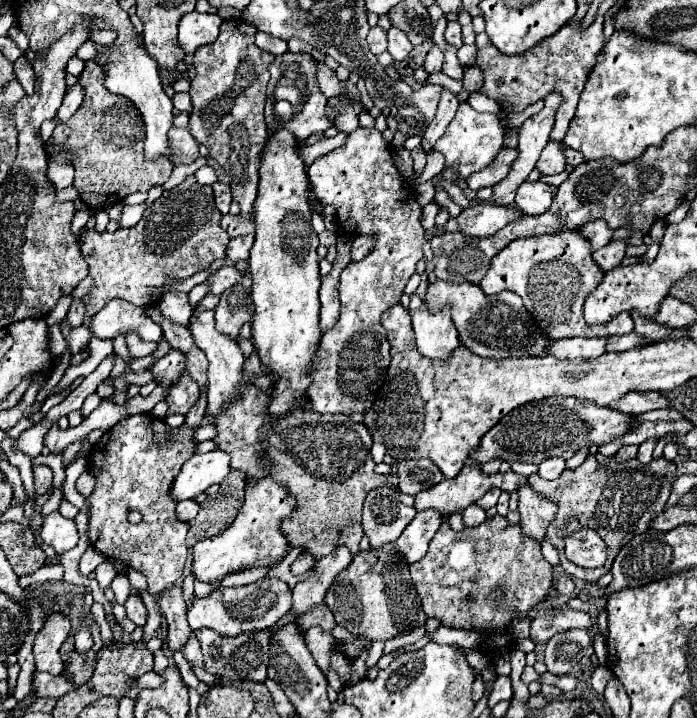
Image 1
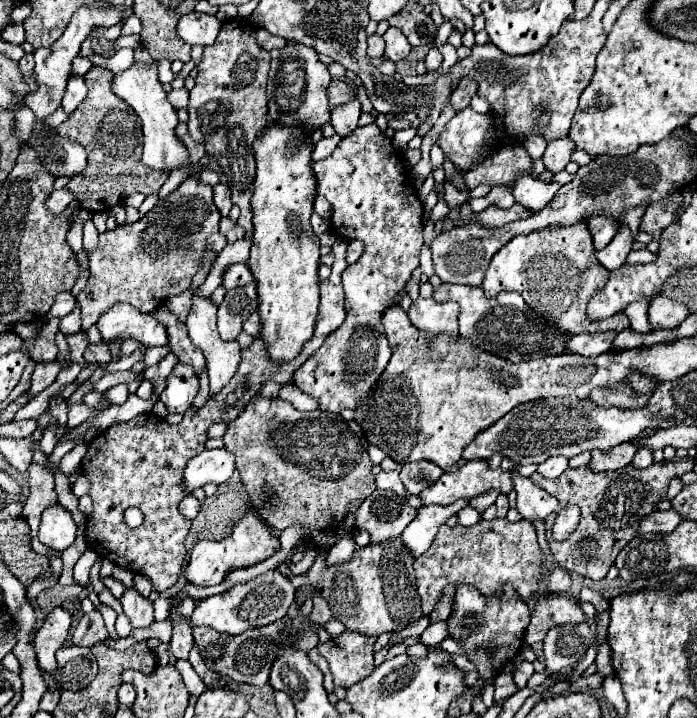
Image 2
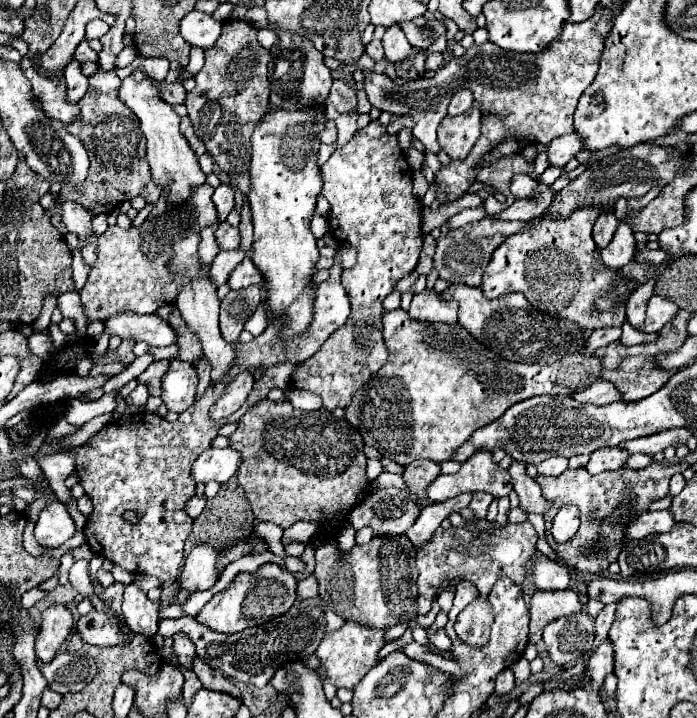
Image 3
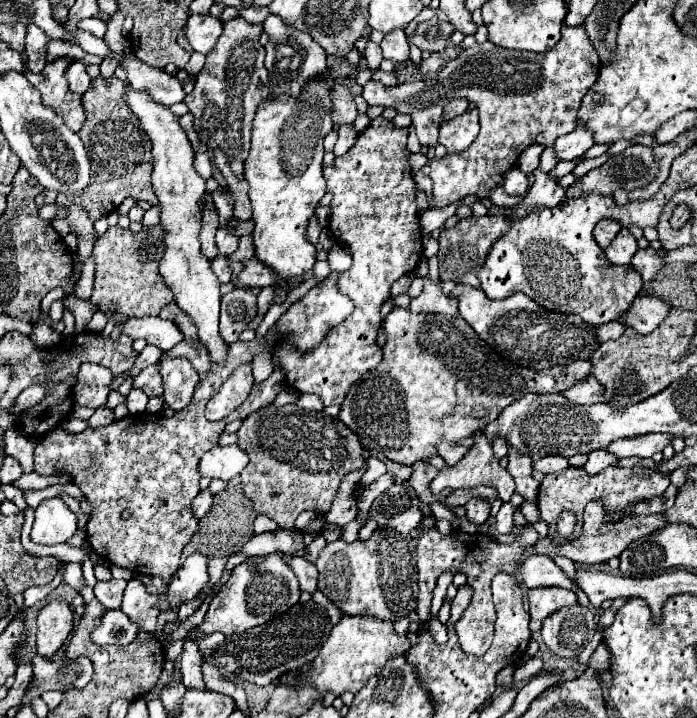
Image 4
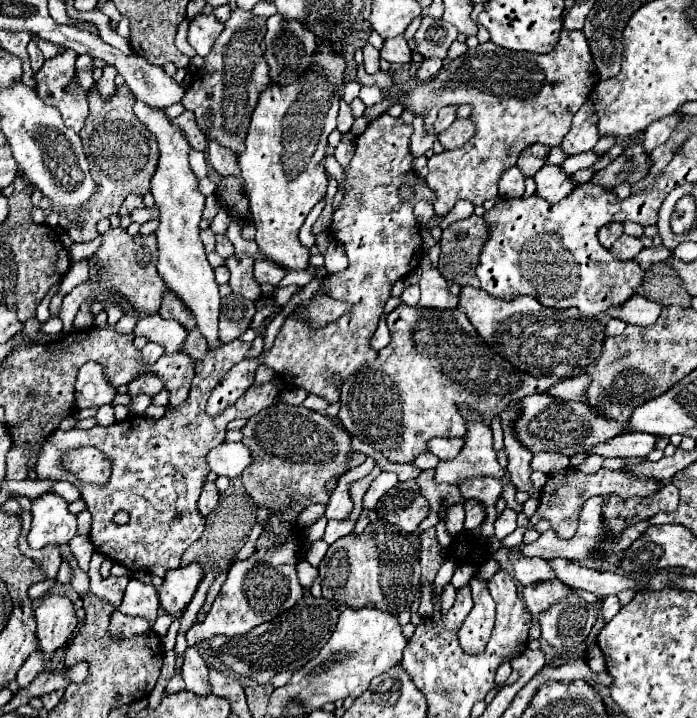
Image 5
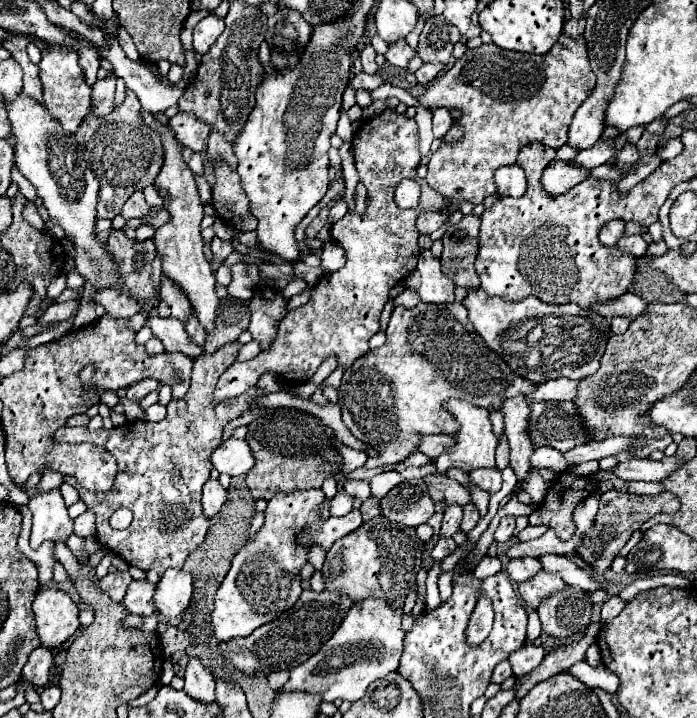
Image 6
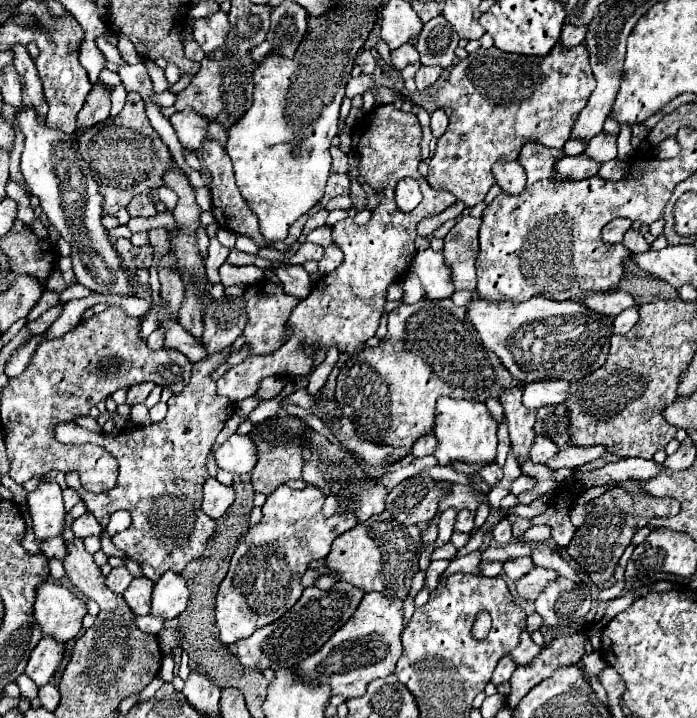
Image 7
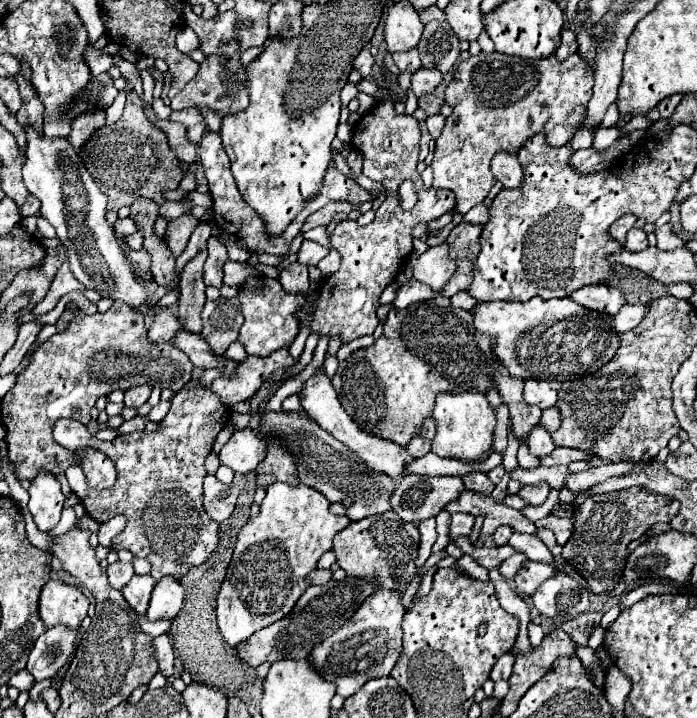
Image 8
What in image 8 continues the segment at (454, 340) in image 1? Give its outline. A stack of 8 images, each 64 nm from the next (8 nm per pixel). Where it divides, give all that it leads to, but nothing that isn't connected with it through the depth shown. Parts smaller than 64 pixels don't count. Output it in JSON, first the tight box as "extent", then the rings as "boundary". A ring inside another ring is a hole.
{"extent":[412,242,456,292],"boundary":[[[448,242],[428,248],[416,260],[412,260],[414,278],[428,284],[434,292],[442,290],[450,276],[456,272],[456,262],[448,254]]]}

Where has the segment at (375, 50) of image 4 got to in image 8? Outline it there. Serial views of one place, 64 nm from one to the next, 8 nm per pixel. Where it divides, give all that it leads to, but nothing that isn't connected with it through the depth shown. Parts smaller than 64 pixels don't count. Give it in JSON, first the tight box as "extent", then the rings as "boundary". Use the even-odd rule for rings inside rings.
{"extent":[354,48,374,78],"boundary":[[[364,48],[364,50],[356,56],[356,60],[354,60],[354,68],[360,72],[362,78],[366,78],[366,76],[370,74],[372,64],[374,64],[374,58],[372,58],[372,54],[368,52],[368,48]]]}

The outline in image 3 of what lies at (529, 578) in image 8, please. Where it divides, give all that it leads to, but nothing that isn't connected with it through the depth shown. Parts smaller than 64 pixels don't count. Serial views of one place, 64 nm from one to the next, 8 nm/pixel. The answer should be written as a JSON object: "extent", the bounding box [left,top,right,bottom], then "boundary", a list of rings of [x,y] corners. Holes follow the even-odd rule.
{"extent":[530,590,582,642],"boundary":[[[536,590],[530,600],[530,642],[542,638],[542,628],[548,620],[570,616],[582,608],[574,590]]]}

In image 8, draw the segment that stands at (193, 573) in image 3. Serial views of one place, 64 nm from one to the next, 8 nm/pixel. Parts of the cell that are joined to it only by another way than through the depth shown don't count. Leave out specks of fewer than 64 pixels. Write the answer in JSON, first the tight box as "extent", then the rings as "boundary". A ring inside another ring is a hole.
{"extent":[146,576,184,620],"boundary":[[[166,576],[154,586],[146,618],[148,620],[160,620],[160,618],[172,620],[182,608],[182,600],[184,600],[184,588],[180,586],[180,582],[172,580],[172,576]]]}

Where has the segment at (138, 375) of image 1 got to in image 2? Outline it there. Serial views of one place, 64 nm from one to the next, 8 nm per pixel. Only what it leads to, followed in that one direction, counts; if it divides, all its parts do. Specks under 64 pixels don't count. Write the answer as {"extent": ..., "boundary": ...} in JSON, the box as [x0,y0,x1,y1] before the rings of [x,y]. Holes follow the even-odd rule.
{"extent":[92,372,140,392],"boundary":[[[108,372],[98,382],[92,382],[92,390],[106,392],[106,388],[112,388],[116,384],[130,384],[132,380],[140,380],[140,376],[132,376],[132,372]]]}

